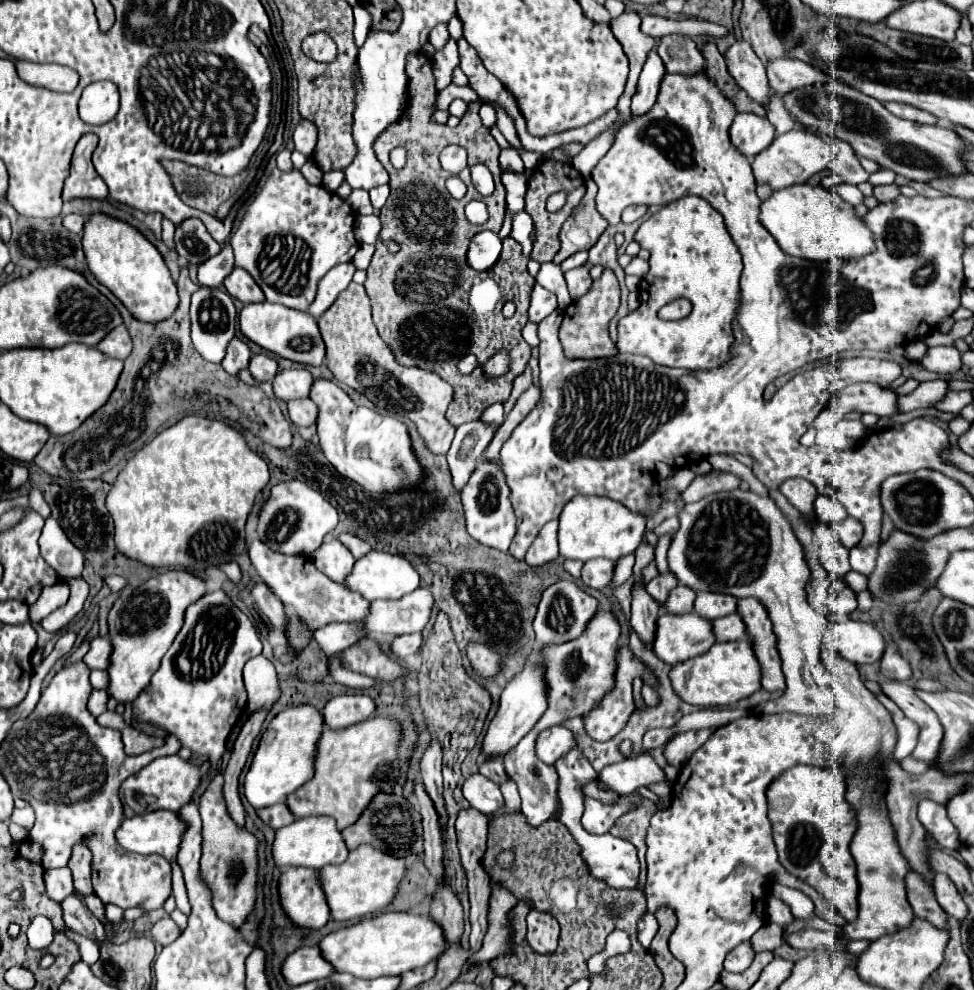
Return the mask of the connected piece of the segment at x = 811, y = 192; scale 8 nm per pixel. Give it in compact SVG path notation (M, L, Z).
M798 184L774 192L762 202L760 220L788 256L806 258L812 262L830 262L860 260L876 252L874 236L868 226L864 226L864 220L854 214L854 206L824 186Z

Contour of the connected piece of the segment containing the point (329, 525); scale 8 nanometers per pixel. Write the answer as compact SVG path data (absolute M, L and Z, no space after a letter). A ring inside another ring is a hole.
M286 480L270 490L270 498L258 512L256 532L260 540L274 552L310 556L324 542L324 536L336 528L336 524L338 512L324 500L324 496L320 496L320 492L314 492L300 480Z

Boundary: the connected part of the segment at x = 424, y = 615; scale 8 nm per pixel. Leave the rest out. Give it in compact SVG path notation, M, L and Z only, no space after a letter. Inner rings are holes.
M416 588L398 600L374 600L362 620L362 628L366 630L366 636L400 636L422 632L430 618L432 604L432 594L426 588Z

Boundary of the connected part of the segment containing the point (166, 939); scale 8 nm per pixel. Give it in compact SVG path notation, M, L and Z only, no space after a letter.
M162 918L158 920L154 926L152 926L152 936L156 942L160 942L162 946L168 946L170 942L174 942L178 936L180 936L180 930L178 926L174 924L172 918Z

